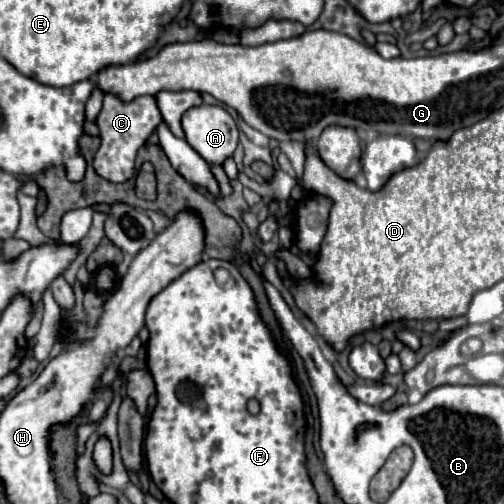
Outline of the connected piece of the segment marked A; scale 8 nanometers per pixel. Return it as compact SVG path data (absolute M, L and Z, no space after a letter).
M199 105L183 115L187 143L209 163L223 165L239 143L239 129L223 107Z

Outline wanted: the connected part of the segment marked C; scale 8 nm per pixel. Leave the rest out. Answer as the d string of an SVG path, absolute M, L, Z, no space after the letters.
M105 95L103 109L97 117L97 127L99 128L100 147L95 154L93 167L103 179L121 183L133 177L135 171L135 155L139 147L149 139L153 129L161 123L161 111L157 107L155 97L143 95L133 99L131 103L121 103L115 95Z

